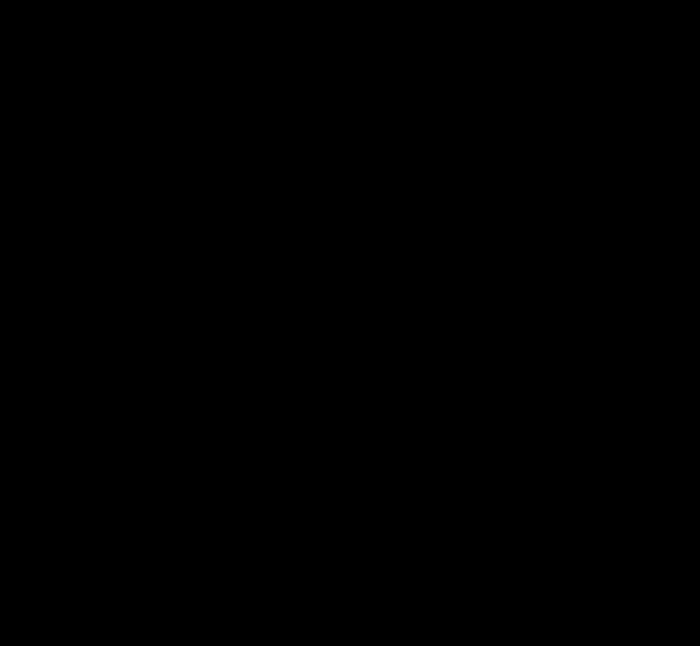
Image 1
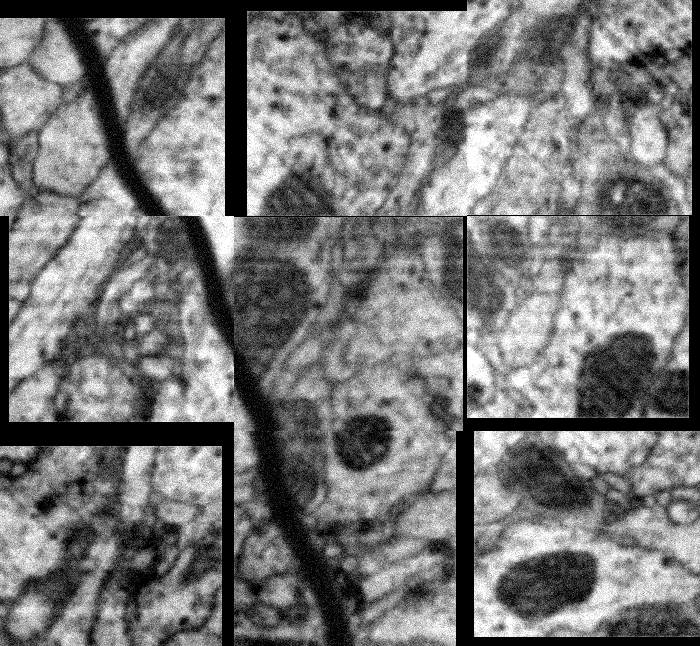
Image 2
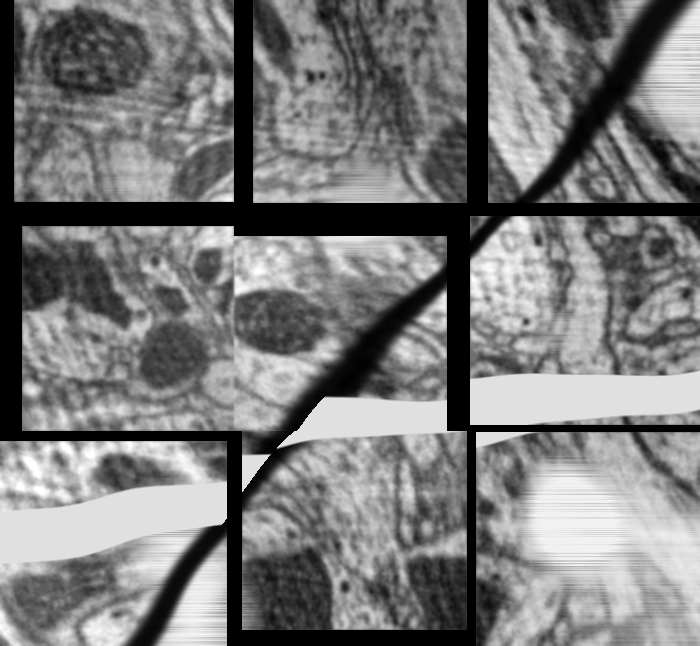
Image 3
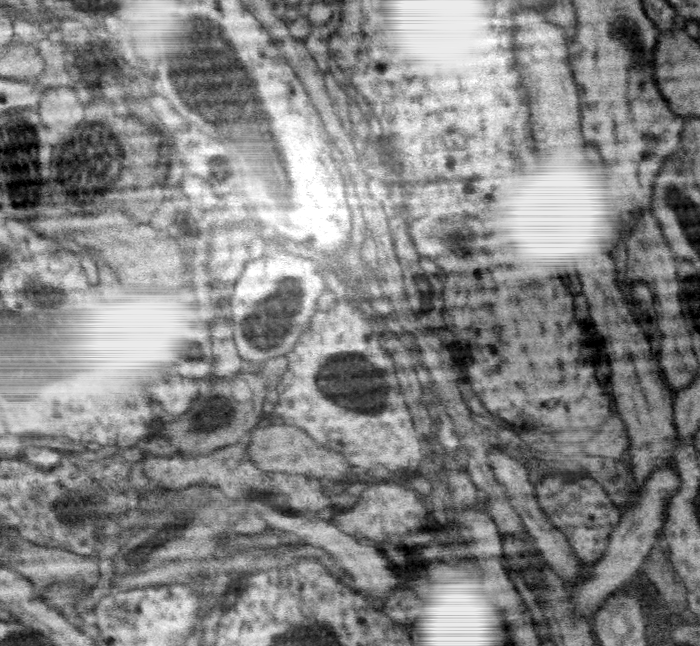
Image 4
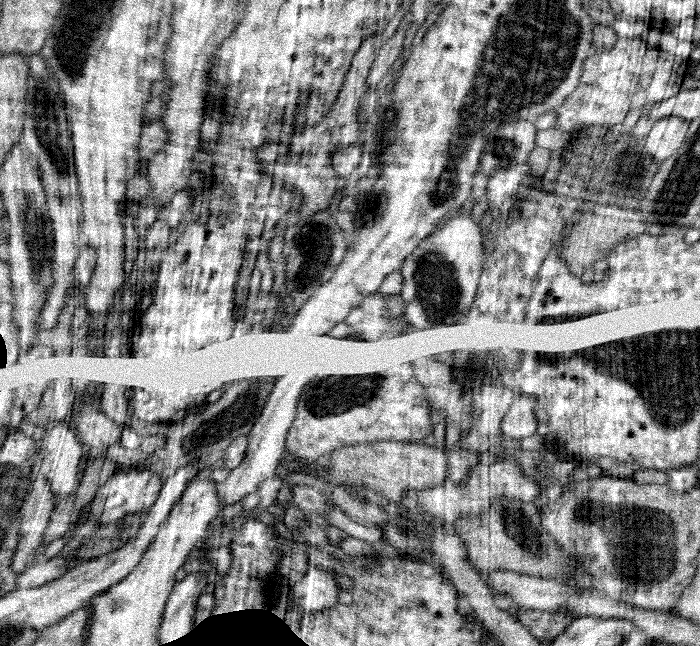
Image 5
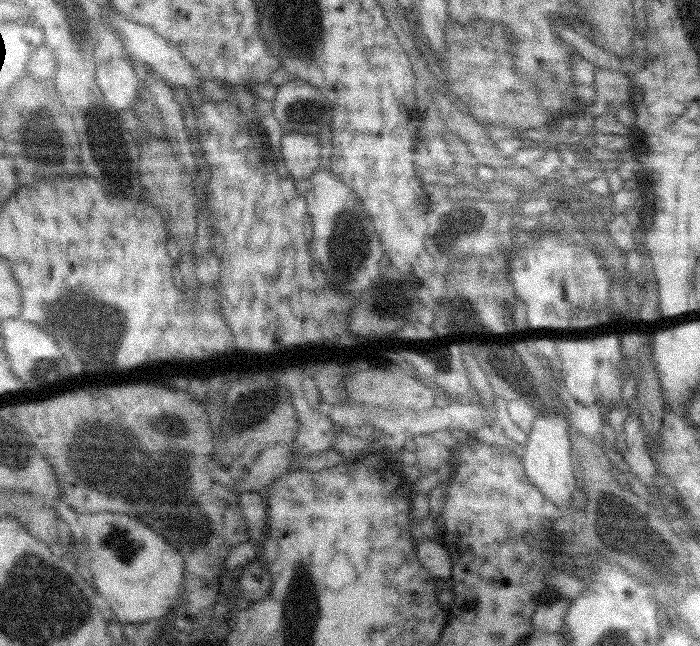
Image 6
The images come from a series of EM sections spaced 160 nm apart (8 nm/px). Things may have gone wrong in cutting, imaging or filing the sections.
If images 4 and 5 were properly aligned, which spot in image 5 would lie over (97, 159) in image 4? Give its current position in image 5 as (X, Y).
(621, 170)

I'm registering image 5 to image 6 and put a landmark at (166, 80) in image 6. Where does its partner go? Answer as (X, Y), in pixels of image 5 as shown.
(624, 140)

